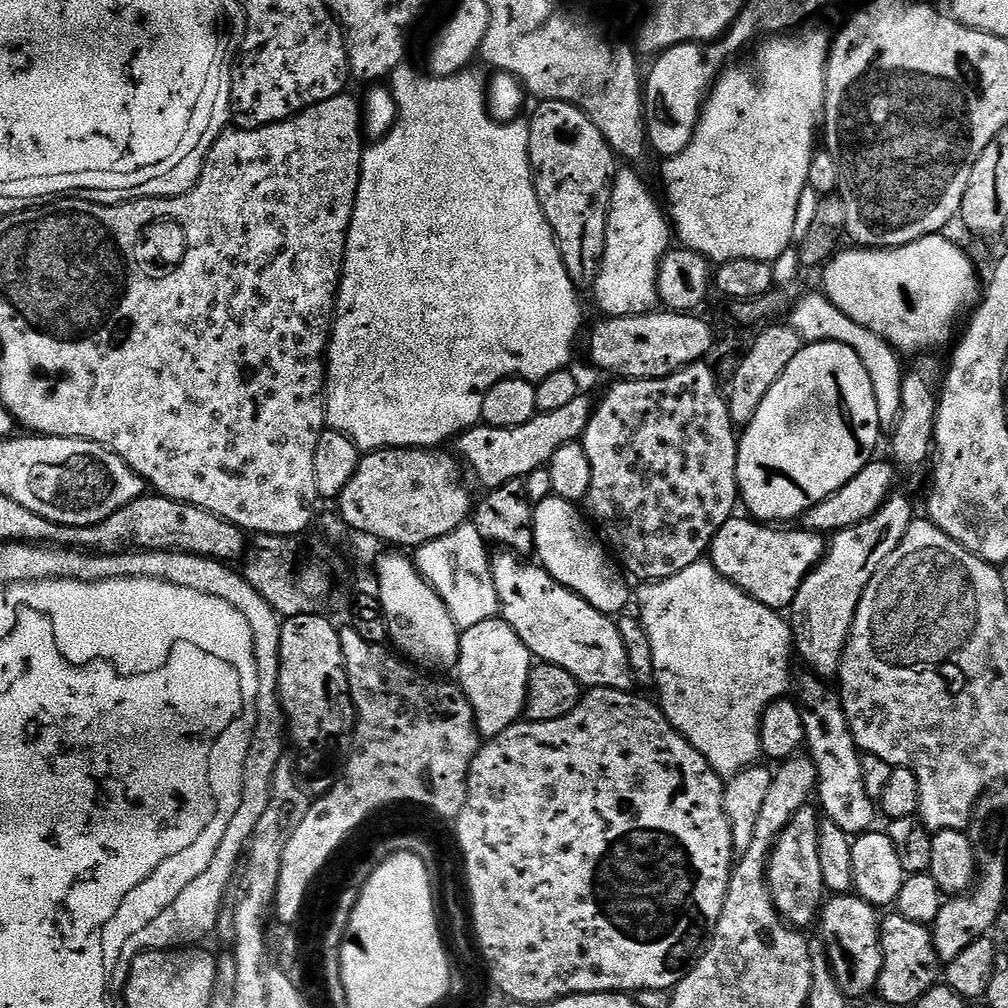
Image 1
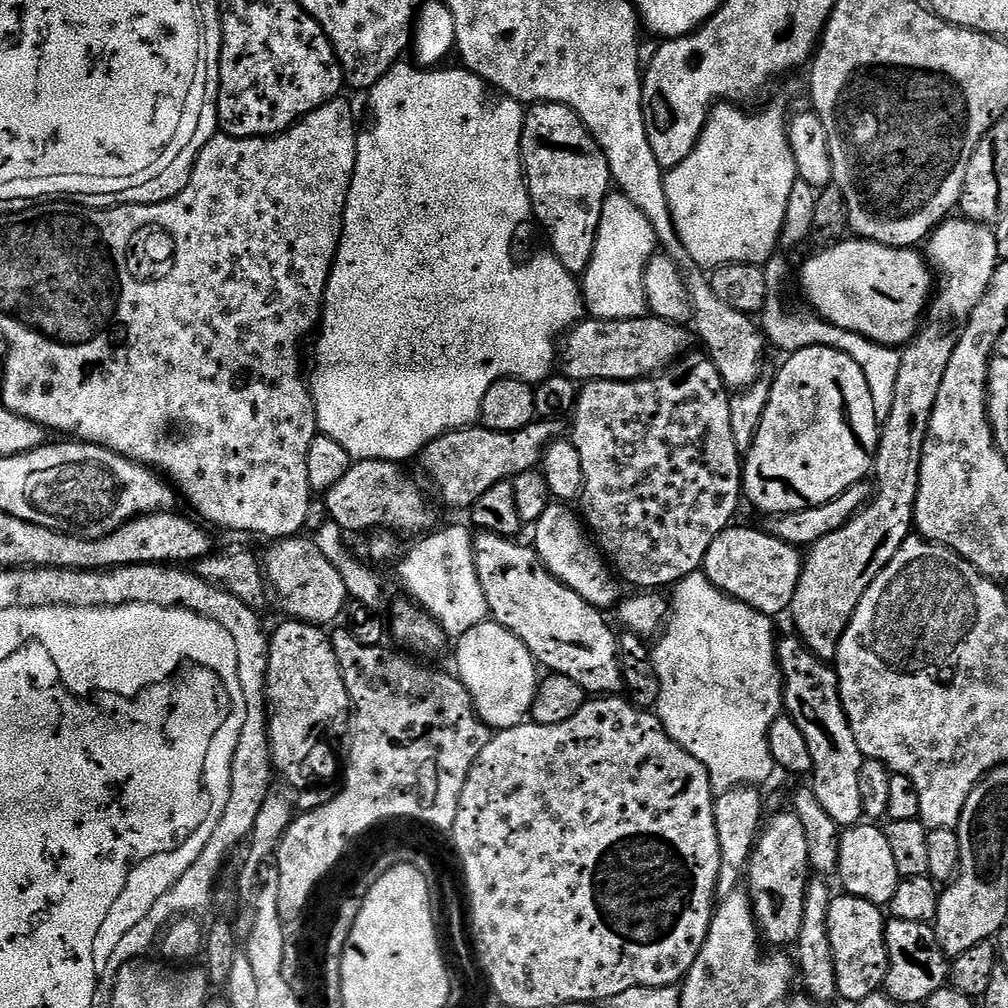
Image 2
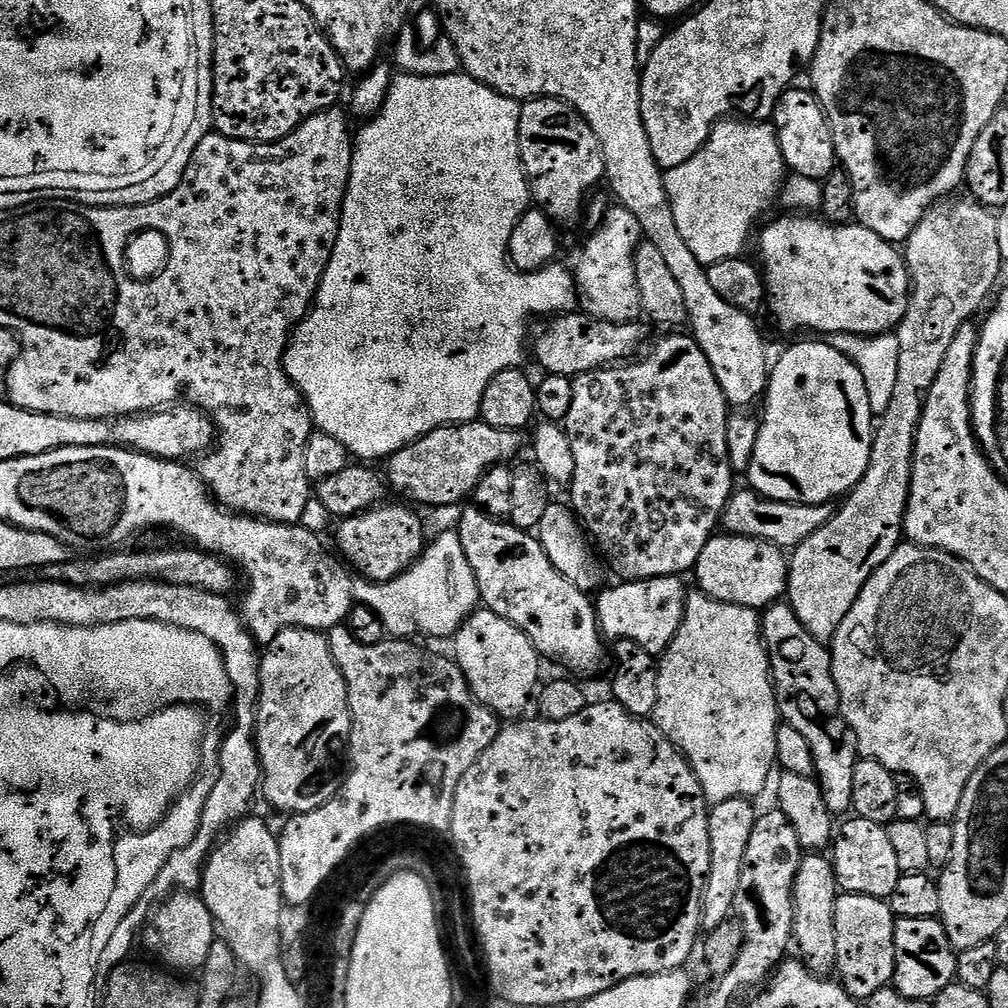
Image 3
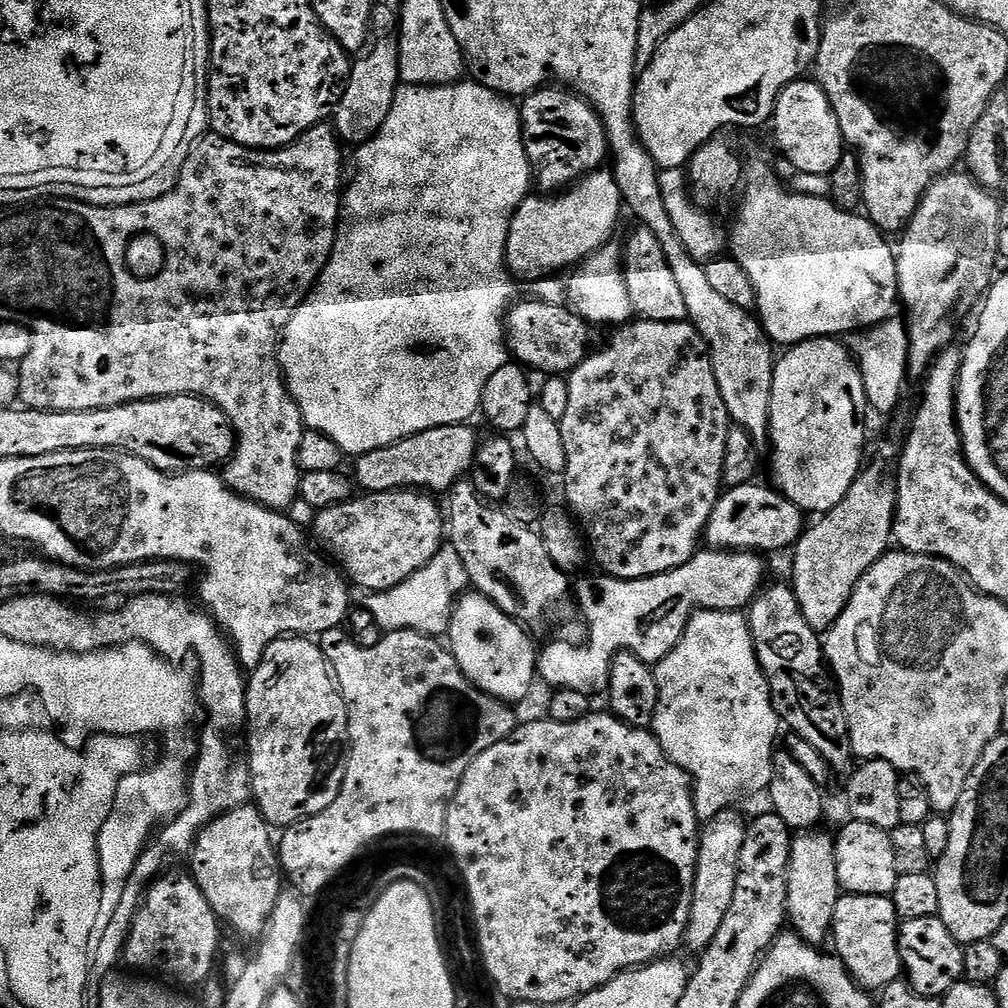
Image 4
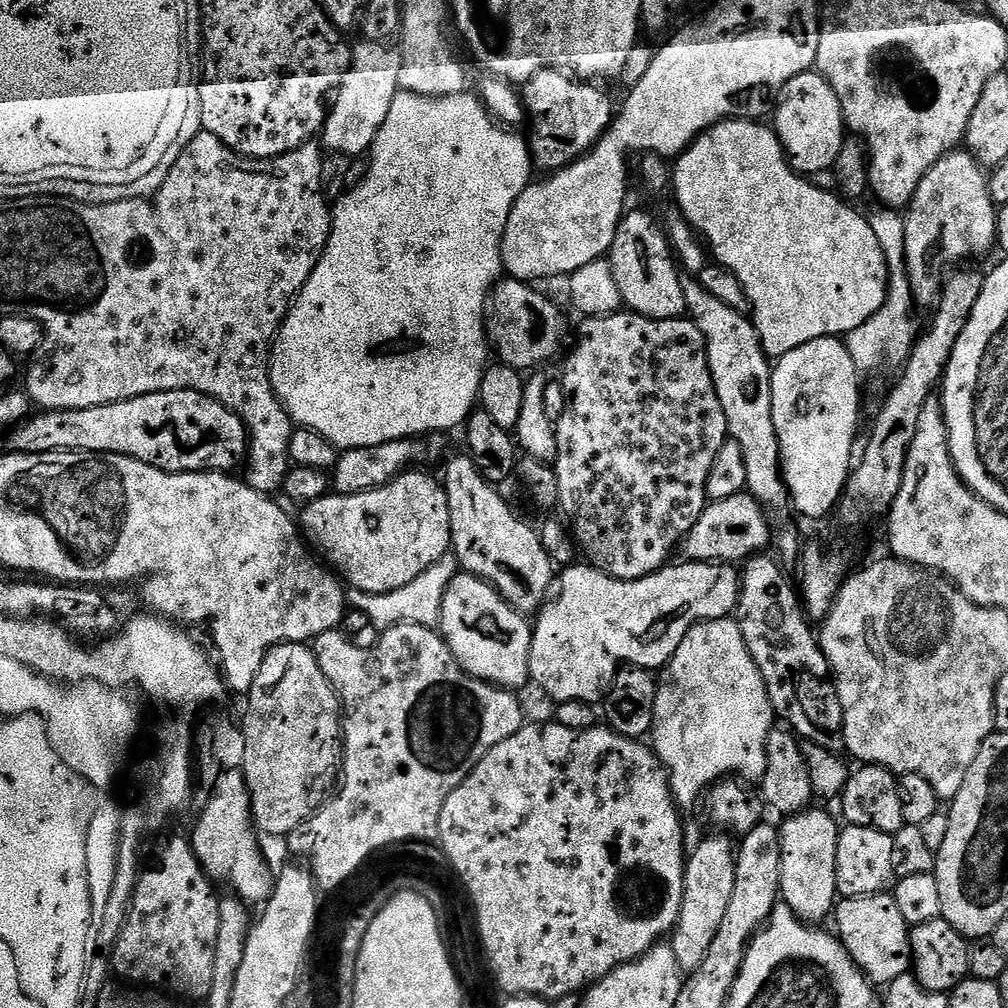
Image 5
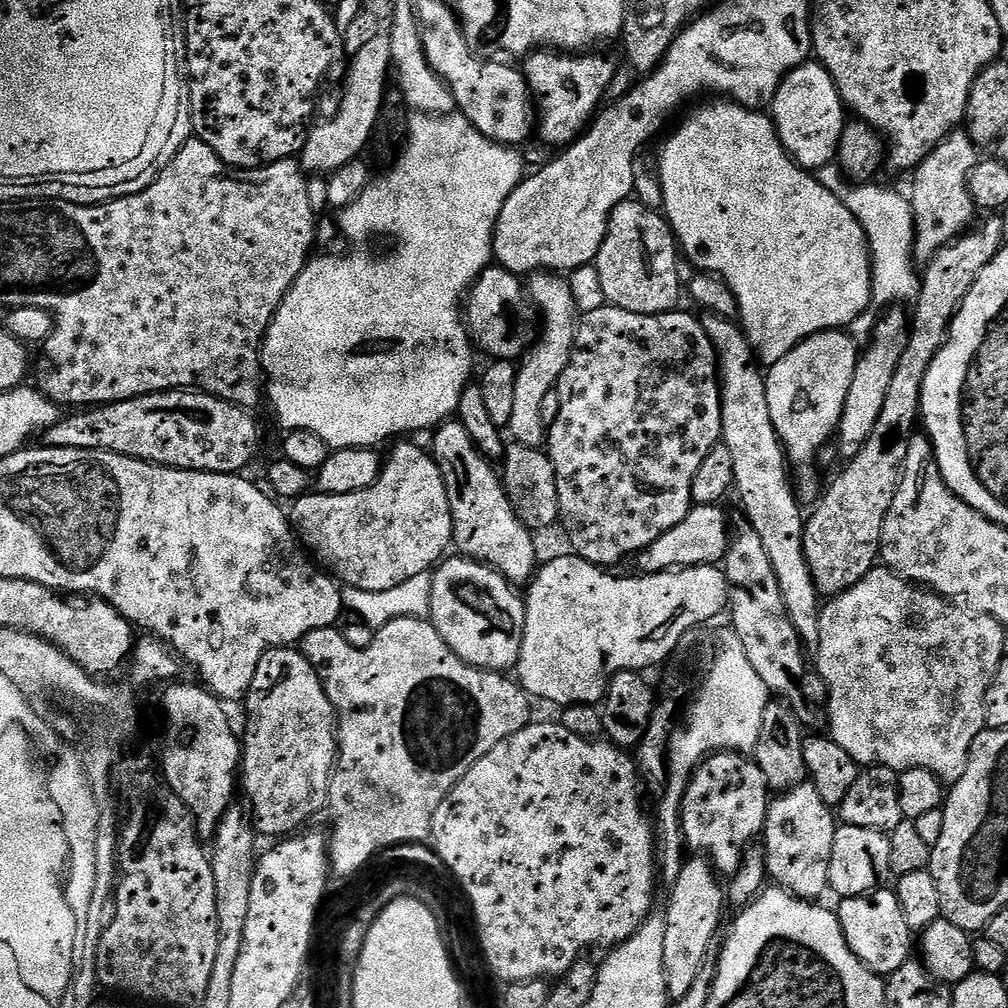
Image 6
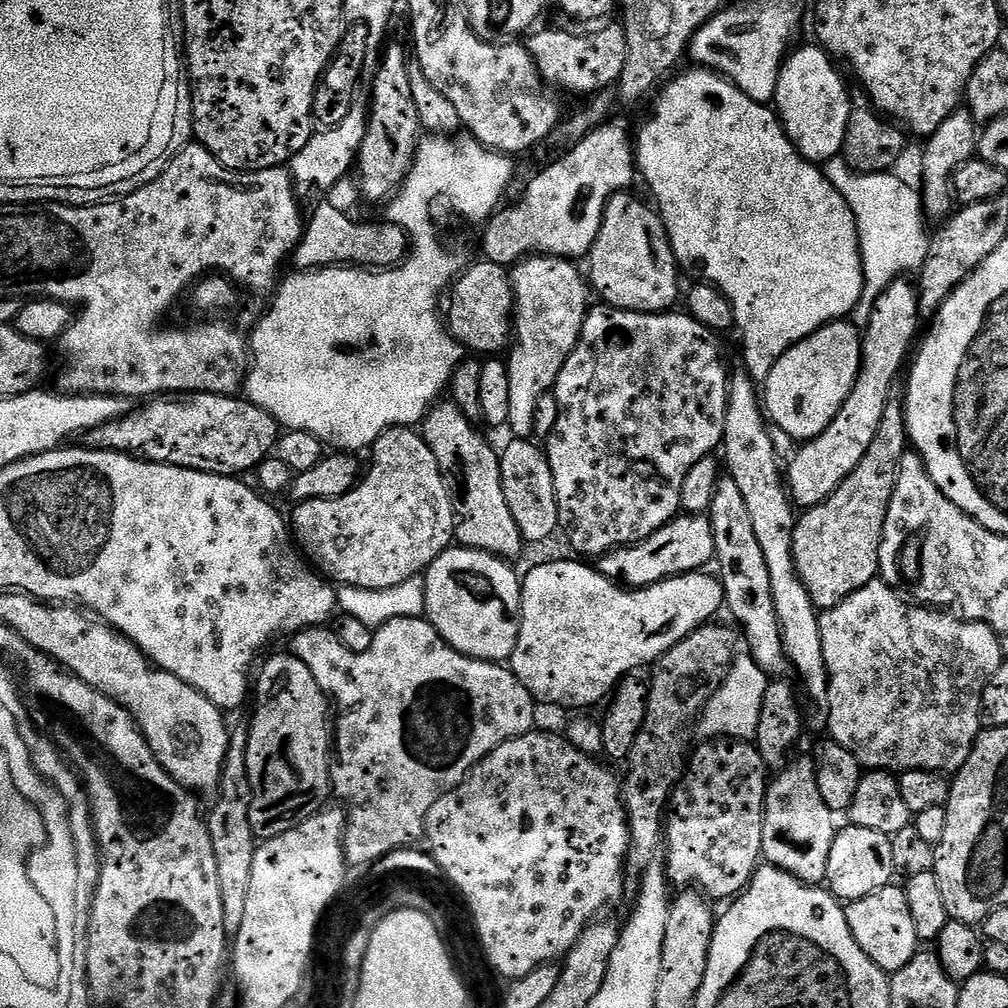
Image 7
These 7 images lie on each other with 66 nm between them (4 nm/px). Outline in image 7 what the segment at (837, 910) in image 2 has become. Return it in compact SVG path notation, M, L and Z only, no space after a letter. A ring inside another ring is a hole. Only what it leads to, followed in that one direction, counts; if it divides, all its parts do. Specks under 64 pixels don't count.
M887 886L870 893L869 896L853 900L844 909L850 934L854 934L854 942L858 942L858 946L862 946L865 954L886 974L902 970L902 966L906 966L906 962L910 962L910 958L914 958L918 951L906 894L903 887L894 887Z

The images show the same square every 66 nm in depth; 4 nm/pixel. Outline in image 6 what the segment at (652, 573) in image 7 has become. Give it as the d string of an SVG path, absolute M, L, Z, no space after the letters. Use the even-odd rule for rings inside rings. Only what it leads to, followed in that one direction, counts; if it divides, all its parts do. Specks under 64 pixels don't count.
M697 504L674 526L674 530L666 530L658 542L654 542L645 552L639 553L639 571L670 572L678 568L697 568L707 564L719 565L728 552L730 528L728 532L728 516L720 504Z

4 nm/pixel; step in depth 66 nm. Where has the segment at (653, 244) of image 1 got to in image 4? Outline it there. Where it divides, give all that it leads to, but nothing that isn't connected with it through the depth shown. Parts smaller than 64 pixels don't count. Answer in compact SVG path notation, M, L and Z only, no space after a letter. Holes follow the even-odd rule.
M614 240L593 252L570 275L566 282L566 296L573 311L589 323L622 326L635 317L623 269L623 247Z

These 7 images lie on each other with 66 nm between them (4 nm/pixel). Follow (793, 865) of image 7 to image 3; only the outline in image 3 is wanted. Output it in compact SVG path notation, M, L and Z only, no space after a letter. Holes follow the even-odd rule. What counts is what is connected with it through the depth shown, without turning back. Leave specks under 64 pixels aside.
M824 854L805 855L804 861L800 864L798 878L794 886L794 926L792 927L792 939L794 948L797 948L799 959L807 964L817 976L831 977L836 970L838 962L838 945L836 932L834 930L834 910L838 899L838 887L836 872L833 868L833 861Z

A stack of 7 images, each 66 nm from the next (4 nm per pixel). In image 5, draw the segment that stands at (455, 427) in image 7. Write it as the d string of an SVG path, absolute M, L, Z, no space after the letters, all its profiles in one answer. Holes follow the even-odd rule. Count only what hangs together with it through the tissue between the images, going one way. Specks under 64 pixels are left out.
M464 454L464 456L456 456L448 465L444 468L444 476L442 475L442 483L446 495L449 500L449 510L450 510L450 530L452 531L452 541L451 541L451 555L455 556L456 563L461 569L469 576L477 576L479 580L485 580L487 584L492 584L498 591L500 591L500 596L504 601L509 604L512 608L519 609L519 611L525 614L532 614L537 611L549 599L550 593L554 588L554 572L552 576L552 569L554 569L554 563L552 557L548 555L546 549L543 548L543 542L540 541L539 531L534 527L531 528L524 520L519 520L516 517L516 512L499 496L497 485L489 484L487 478L478 470L478 466L472 461L471 455Z

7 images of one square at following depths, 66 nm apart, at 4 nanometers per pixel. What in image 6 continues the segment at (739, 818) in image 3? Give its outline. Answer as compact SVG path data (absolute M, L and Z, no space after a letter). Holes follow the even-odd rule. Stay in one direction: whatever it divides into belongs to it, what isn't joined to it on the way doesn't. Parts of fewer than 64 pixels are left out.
M704 858L685 859L681 873L675 883L671 885L672 893L668 896L668 914L663 917L666 928L665 950L665 974L667 976L668 995L673 1001L686 998L690 994L690 986L698 982L698 974L709 963L708 951L716 940L716 931L720 928L720 919L724 916L724 904L726 908L726 888L722 883L715 867Z

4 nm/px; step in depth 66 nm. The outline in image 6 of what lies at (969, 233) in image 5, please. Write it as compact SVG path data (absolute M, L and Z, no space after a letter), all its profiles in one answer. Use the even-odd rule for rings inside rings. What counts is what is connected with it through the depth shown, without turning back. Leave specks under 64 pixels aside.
M957 130L951 132L914 169L916 181L912 184L910 199L916 227L914 256L917 261L933 260L940 248L947 248L952 241L957 240L973 227L978 209L968 189L968 179L978 163L976 152L978 152L978 146L968 137L967 131Z

